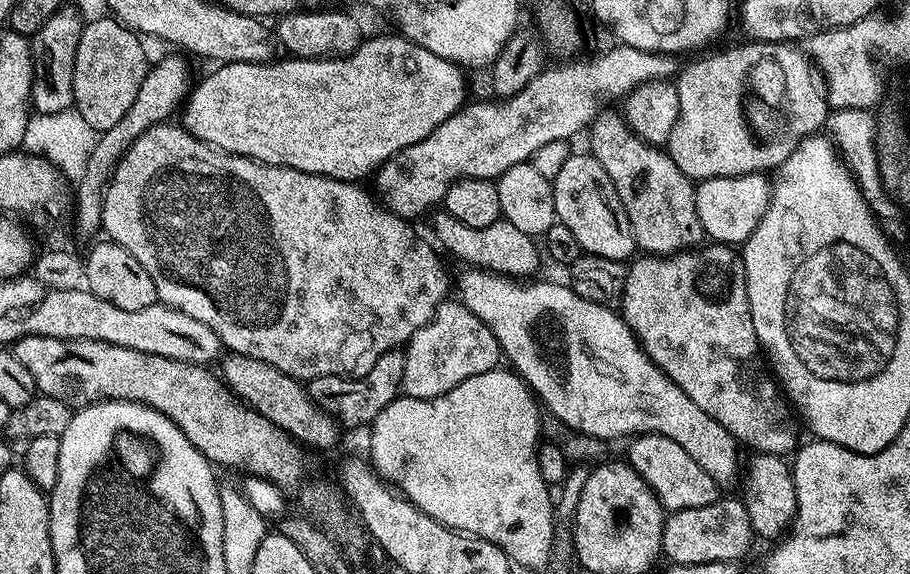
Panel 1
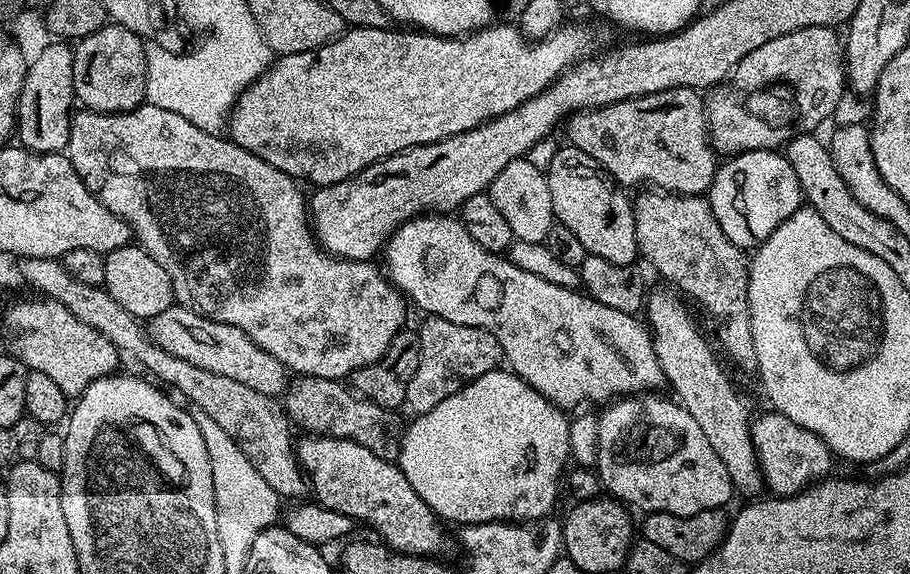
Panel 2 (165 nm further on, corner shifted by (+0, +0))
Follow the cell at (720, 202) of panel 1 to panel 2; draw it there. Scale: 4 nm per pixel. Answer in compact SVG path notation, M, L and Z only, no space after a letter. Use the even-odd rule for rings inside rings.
M780 150L738 152L725 160L728 161L717 167L706 199L714 210L714 218L718 218L718 226L722 226L722 234L726 234L734 246L755 250L778 230L782 221L801 208L798 174L794 174L794 166L790 166L787 155Z

